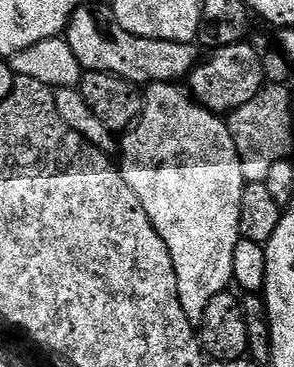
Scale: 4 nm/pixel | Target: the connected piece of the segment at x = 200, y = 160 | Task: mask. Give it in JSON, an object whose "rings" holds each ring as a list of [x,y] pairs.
{"rings":[[[155,81],[145,90],[142,114],[131,128],[125,130],[123,137],[120,141],[122,178],[132,191],[136,191],[140,207],[144,207],[160,239],[164,239],[168,255],[172,255],[184,315],[192,322],[201,322],[208,303],[231,288],[234,279],[232,259],[240,240],[240,199],[248,182],[230,126],[219,114],[210,113],[199,105],[181,84]]]}

